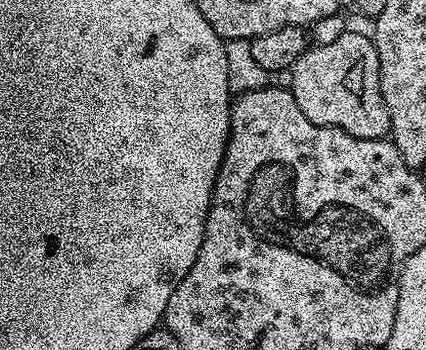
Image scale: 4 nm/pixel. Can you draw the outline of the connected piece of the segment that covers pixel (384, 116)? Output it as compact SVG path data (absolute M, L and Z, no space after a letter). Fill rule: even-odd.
M348 29L329 45L308 46L289 69L289 90L301 113L319 127L336 127L358 139L382 139L390 132L389 109L381 97L379 54L370 34Z

